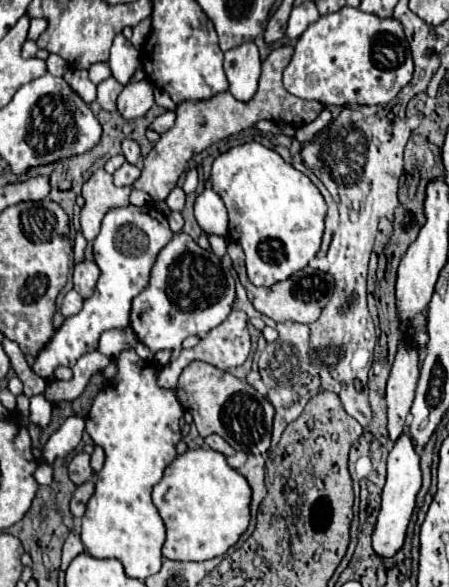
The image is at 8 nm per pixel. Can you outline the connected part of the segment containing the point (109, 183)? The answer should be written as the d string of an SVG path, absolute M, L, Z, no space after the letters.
M95 170L91 178L83 184L85 206L81 208L81 232L87 240L93 240L99 234L101 220L107 210L129 206L131 186L117 188L111 174L105 170Z

